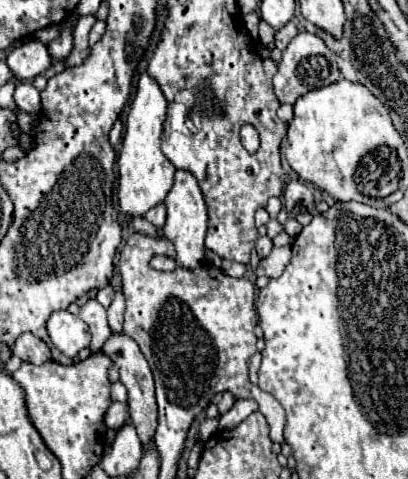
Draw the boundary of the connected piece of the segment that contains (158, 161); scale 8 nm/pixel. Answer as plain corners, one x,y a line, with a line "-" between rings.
140,75
138,89
130,107
130,113
126,117
126,133
122,137
122,149
118,155
118,201
120,201
120,213
128,219
132,217
144,217
152,207
164,203
166,195
172,189
174,173
176,169
160,151
162,143
162,125
166,121
166,109
168,103
152,83
150,75

